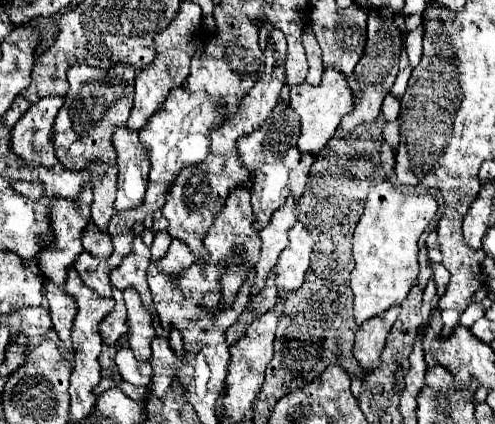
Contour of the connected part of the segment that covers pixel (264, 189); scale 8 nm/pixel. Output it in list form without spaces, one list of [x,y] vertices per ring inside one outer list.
[[[279,99],[277,107],[271,111],[263,127],[253,131],[251,135],[241,137],[237,143],[239,159],[249,169],[251,175],[251,205],[255,213],[257,231],[261,231],[269,223],[271,215],[287,201],[289,195],[293,195],[295,201],[299,201],[299,197],[303,195],[303,181],[299,171],[309,171],[313,157],[299,153],[295,143],[297,137],[299,137],[299,115],[295,115],[291,105]]]

